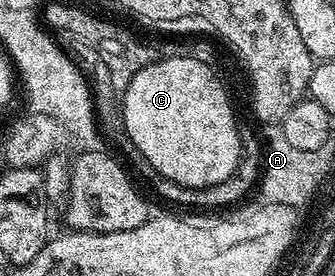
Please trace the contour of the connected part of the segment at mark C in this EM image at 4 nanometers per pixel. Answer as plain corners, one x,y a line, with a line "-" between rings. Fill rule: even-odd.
164,57
133,76
123,100
122,120
129,128
131,146
139,158
170,182
187,186
191,190
200,190
221,184
221,180
229,180
237,168
241,153
237,114
231,111
231,102
226,92
219,87
210,68
208,63
199,59

